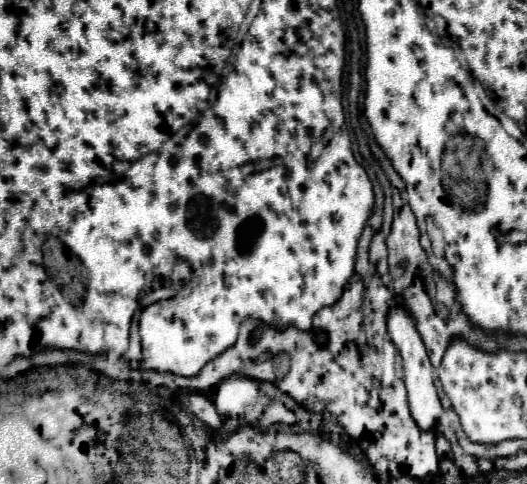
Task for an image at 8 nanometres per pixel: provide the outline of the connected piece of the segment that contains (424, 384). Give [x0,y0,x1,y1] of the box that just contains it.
[388,306,442,430]

